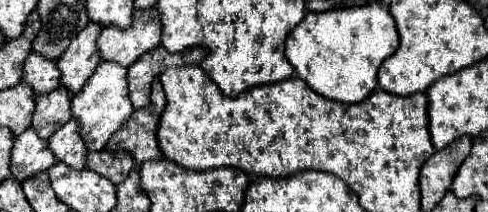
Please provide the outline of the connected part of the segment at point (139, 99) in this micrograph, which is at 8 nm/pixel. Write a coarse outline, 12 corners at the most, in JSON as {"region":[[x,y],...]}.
{"region":[[162,45],[130,69],[134,109],[148,107],[150,87],[168,67],[184,65]]}

